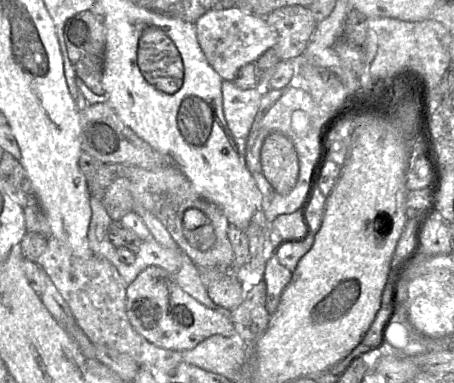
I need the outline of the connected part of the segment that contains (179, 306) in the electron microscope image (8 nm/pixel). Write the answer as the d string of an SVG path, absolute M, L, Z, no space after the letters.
M149 266L126 288L126 315L133 329L145 340L169 350L191 350L213 335L232 336L236 332L231 318L199 303L187 294L166 270Z

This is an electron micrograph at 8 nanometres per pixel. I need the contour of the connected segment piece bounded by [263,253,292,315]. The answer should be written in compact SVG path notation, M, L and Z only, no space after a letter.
M274 253L266 263L263 273L266 286L265 306L270 315L276 311L281 295L291 278L292 272L280 264L276 253Z

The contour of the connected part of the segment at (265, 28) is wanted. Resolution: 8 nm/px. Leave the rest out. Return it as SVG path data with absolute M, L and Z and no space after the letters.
M239 7L211 9L195 23L197 40L210 66L223 80L233 81L238 70L254 63L266 50L273 48L277 32L265 17L249 13Z

